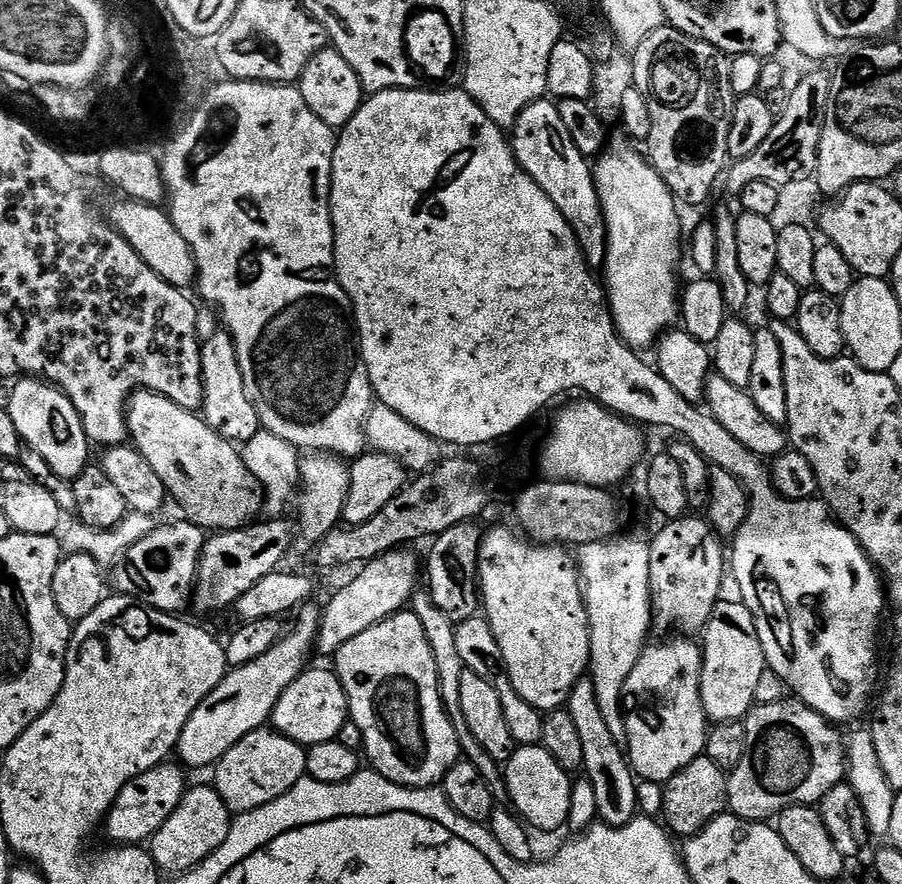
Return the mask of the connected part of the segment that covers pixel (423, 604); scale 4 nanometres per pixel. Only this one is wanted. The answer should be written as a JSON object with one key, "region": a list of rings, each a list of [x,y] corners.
{"region":[[[418,590],[413,593],[410,608],[418,618],[418,622],[422,624],[422,628],[426,633],[426,640],[430,644],[431,653],[434,655],[435,669],[438,670],[440,696],[443,698],[444,709],[447,711],[449,718],[451,718],[451,724],[458,734],[461,753],[472,765],[478,767],[482,778],[485,778],[490,786],[496,802],[502,806],[507,805],[509,803],[508,785],[503,779],[499,761],[490,758],[490,754],[486,754],[482,746],[478,745],[478,742],[475,741],[474,736],[470,733],[470,728],[466,724],[466,718],[463,717],[462,706],[459,701],[459,679],[466,669],[459,657],[458,646],[455,645],[454,641],[455,624],[452,623],[452,620],[446,614],[442,613],[442,610],[434,606],[433,600],[426,590]]]}

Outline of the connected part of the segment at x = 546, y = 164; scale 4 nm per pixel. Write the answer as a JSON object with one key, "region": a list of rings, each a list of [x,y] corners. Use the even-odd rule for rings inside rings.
{"region":[[[548,98],[535,100],[526,106],[526,110],[522,110],[516,119],[515,126],[510,129],[510,143],[522,170],[530,174],[534,182],[538,182],[550,202],[558,206],[562,218],[566,218],[584,252],[585,260],[592,266],[603,265],[604,255],[608,253],[608,231],[598,198],[594,168],[589,157],[584,156],[578,146],[574,146],[574,138],[570,138],[570,130],[566,130],[562,122],[559,107]]]}

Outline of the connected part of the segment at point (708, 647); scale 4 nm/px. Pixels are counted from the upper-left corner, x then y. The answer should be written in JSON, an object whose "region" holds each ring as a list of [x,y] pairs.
{"region":[[[721,598],[708,624],[702,630],[704,661],[700,671],[702,706],[709,721],[725,724],[731,720],[743,721],[757,703],[756,691],[766,676],[764,651],[758,639],[758,630],[750,610],[739,599]]]}

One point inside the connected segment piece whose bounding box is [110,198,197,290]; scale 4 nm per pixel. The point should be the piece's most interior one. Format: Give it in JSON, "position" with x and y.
{"position":[148,227]}

